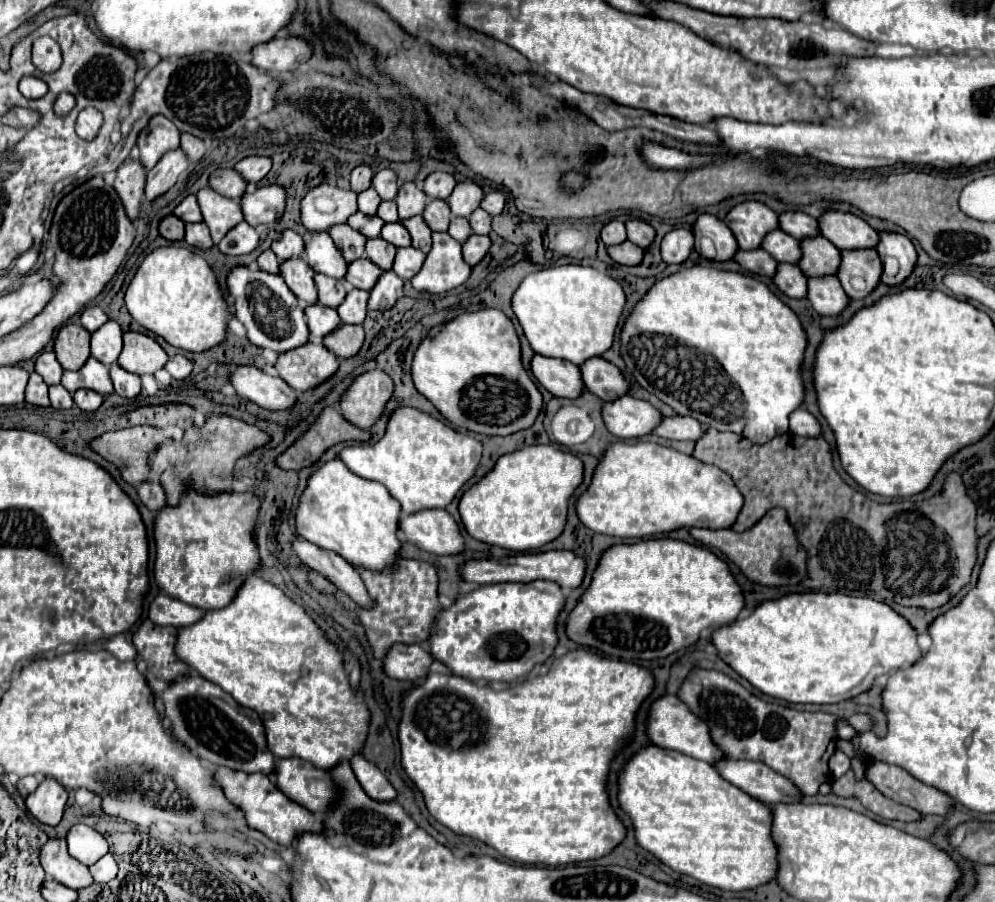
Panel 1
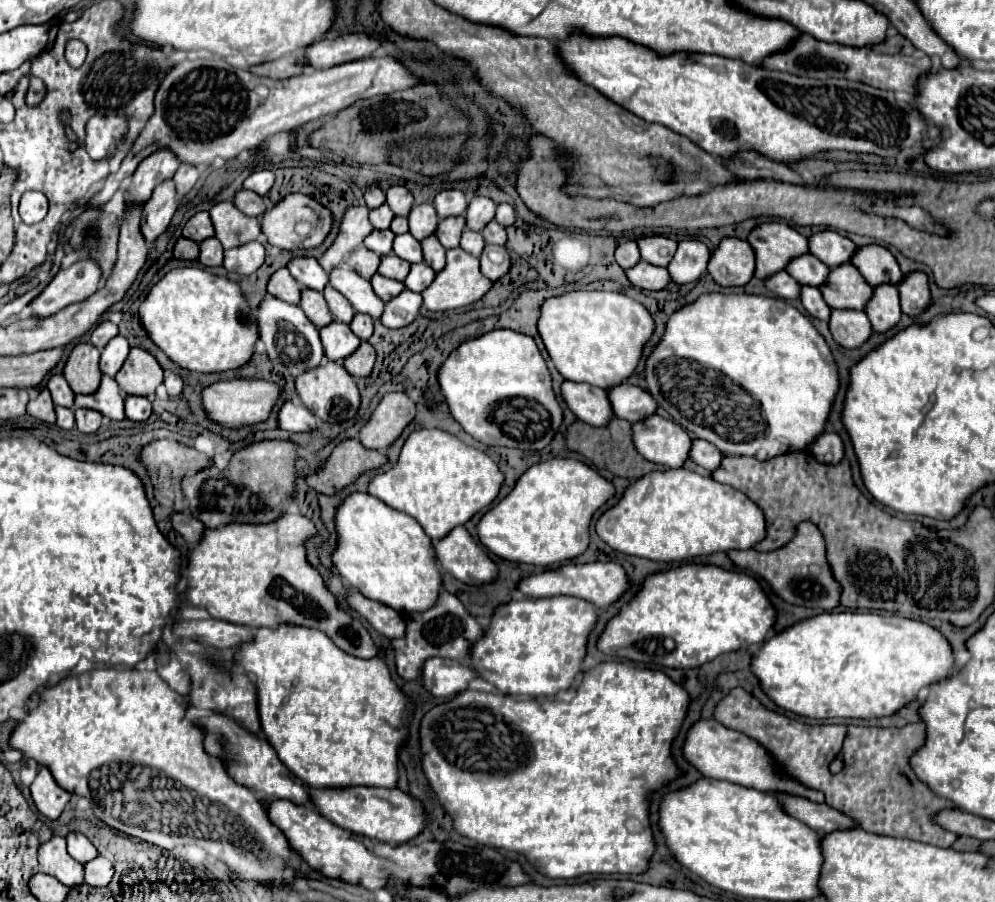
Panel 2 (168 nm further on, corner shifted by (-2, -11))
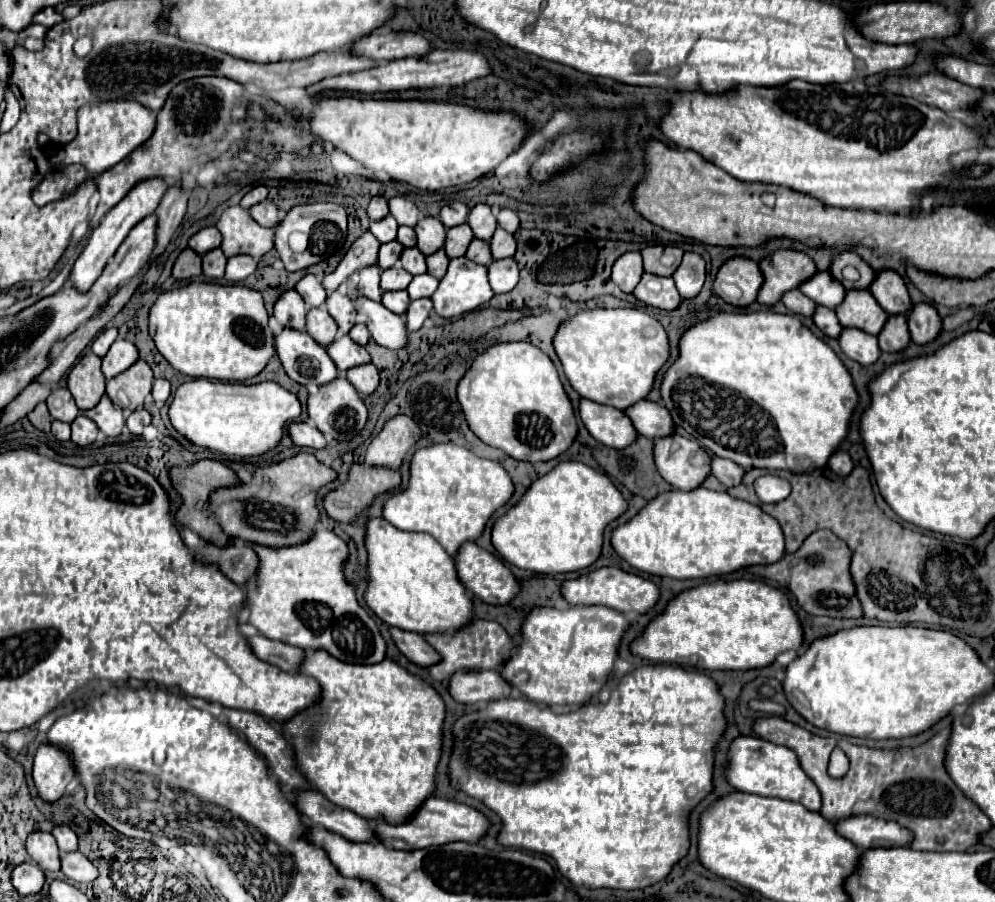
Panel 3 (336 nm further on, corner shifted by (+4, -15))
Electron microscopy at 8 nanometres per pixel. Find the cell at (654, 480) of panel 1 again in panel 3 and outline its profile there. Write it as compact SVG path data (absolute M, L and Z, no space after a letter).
M702 486L692 492L664 492L650 500L630 522L612 532L612 546L640 572L694 580L732 574L754 564L778 562L784 556L784 534L778 520L758 506Z

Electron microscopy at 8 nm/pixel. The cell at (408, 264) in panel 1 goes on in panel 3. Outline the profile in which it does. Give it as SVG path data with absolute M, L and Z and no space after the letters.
M420 274L420 276L414 276L414 280L410 282L408 286L408 294L412 300L416 298L428 298L436 292L438 288L438 280L430 274Z

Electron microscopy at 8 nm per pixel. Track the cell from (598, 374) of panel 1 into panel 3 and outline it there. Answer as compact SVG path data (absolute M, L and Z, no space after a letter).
M650 400L636 402L626 410L626 414L632 418L636 430L646 438L666 438L672 436L676 430L670 412L666 412L664 406Z

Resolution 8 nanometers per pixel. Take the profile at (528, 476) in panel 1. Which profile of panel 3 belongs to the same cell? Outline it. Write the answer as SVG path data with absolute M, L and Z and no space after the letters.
M560 462L528 488L522 502L496 520L492 544L506 562L524 570L538 574L578 572L600 558L606 526L626 510L628 502L604 472L582 462Z

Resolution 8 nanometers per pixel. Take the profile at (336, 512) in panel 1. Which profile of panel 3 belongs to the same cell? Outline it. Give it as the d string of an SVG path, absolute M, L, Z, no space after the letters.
M372 518L366 532L370 584L366 602L386 624L418 634L456 632L472 622L474 604L456 574L454 558L430 536L404 532L382 518Z

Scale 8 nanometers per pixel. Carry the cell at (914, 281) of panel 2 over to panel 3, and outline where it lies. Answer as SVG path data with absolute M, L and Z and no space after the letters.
M916 304L908 314L908 326L912 334L912 342L928 344L934 342L942 332L942 318L930 304Z

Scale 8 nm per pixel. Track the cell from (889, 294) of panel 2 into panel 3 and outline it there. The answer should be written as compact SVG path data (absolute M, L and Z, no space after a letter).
M890 316L884 330L878 336L880 348L888 354L896 354L900 350L906 350L910 344L910 330L904 316Z

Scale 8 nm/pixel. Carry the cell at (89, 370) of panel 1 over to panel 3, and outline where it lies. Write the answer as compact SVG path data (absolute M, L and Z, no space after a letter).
M106 394L98 402L98 406L92 408L92 410L86 410L84 416L88 416L90 420L94 420L96 426L106 436L120 436L120 432L124 428L124 414L122 414L122 410L118 410Z

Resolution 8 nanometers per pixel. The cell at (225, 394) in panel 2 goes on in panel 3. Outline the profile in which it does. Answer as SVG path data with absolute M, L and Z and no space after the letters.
M206 378L188 380L188 382L180 384L170 402L170 408L168 408L168 416L170 416L170 422L176 428L176 432L180 432L194 446L216 450L226 456L240 456L240 458L262 456L262 454L274 450L280 444L286 426L290 422L296 422L300 412L302 412L302 406L300 406L298 398L276 382L260 382L260 384L246 386L246 384L238 384L238 382L234 382L234 384L232 382L214 382L214 380L206 380Z

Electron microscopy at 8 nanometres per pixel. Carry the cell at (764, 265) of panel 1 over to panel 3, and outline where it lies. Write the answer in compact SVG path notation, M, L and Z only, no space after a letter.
M800 290L788 292L788 294L782 298L782 304L784 304L788 310L792 310L794 314L800 314L800 316L806 316L806 318L812 318L812 316L814 316L814 308L816 308L816 304L814 304L808 296L804 296Z

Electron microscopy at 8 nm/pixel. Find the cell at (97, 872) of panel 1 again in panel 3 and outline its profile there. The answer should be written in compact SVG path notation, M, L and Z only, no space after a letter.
M68 852L60 854L60 864L62 864L62 874L70 880L76 882L92 882L98 878L96 866L80 852Z

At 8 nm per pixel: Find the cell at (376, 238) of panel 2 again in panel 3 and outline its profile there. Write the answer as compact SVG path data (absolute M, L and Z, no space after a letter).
M388 242L388 244L382 244L380 246L380 252L378 252L378 266L380 268L392 268L398 260L400 260L400 254L402 254L404 246L398 244L398 242Z

